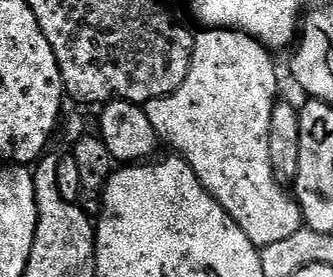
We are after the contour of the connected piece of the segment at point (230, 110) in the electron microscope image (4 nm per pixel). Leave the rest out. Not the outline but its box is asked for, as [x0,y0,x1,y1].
[143,28,302,248]

